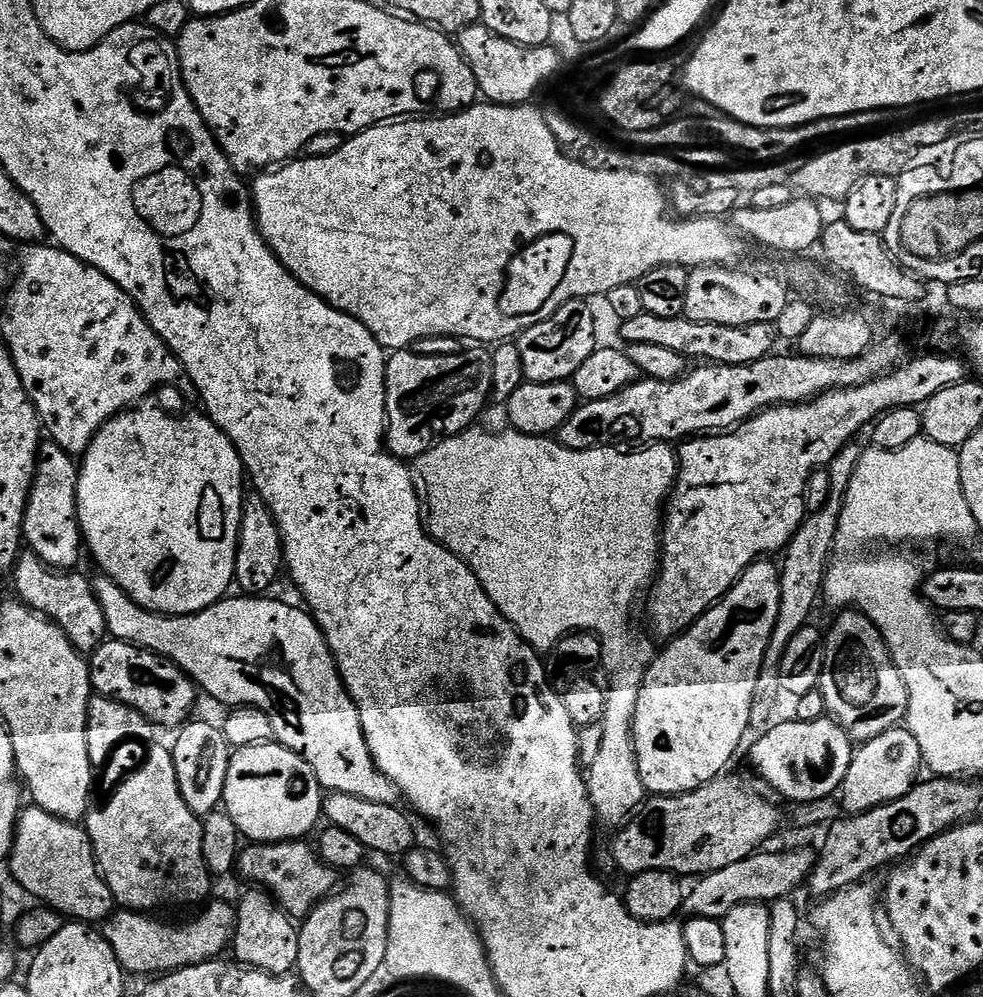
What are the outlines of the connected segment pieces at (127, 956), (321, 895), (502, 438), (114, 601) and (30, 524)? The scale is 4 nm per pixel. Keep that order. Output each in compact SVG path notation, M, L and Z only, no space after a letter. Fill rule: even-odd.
M209 901L196 918L178 926L162 922L147 913L121 909L103 923L102 931L125 973L167 974L215 959L224 948L229 947L235 929L235 909L226 902L214 901Z
M286 840L282 844L253 843L241 851L238 872L253 880L256 883L253 885L271 893L276 903L293 918L307 916L320 901L333 895L338 879L334 869L321 860L319 851L304 840Z
M473 426L466 432L460 433L459 436L448 436L445 440L440 441L439 444L433 444L432 448L425 452L423 456L419 457L418 465L420 464L420 472L418 468L418 476L422 481L422 492L426 497L426 527L428 530L428 535L432 537L433 540L440 541L444 547L448 548L453 554L459 558L459 560L464 560L468 563L468 567L471 568L472 573L478 578L478 582L482 586L482 590L486 590L486 594L490 598L490 602L494 602L494 606L498 606L498 610L507 620L510 621L512 627L520 633L521 638L528 645L537 652L541 654L551 653L552 649L555 648L557 642L561 640L564 636L568 636L572 632L593 632L596 636L600 638L601 644L604 646L604 659L602 661L603 667L606 669L608 667L608 672L612 675L612 681L607 681L606 691L608 697L606 698L606 710L604 711L604 719L600 724L600 729L602 730L602 750L598 750L598 758L594 761L594 766L587 769L586 776L588 781L588 787L590 789L590 795L592 797L592 810L597 821L605 820L608 824L616 824L615 826L620 826L625 823L645 803L646 793L644 791L644 783L642 778L638 774L638 762L636 761L636 751L634 750L634 742L632 741L632 723L634 722L634 710L638 706L638 690L642 686L644 681L644 673L648 671L649 664L652 663L654 659L654 651L652 652L652 646L648 642L640 642L639 638L636 637L636 632L632 629L632 607L636 604L636 599L643 597L645 593L649 591L650 585L655 581L658 575L658 569L660 566L660 545L662 543L662 509L665 507L666 501L672 491L676 486L676 474L678 471L678 456L675 451L672 452L667 443L661 442L658 444L649 444L647 446L641 447L639 450L621 450L616 446L609 446L607 448L591 448L590 450L570 450L566 446L562 446L559 439L549 438L546 436L527 436L521 432L515 430L507 430L508 432L487 432L486 429L480 428L481 426Z
M93 575L91 581L94 598L98 598L98 606L102 606L111 639L145 648L174 662L203 695L205 692L213 696L220 704L228 704L232 708L257 708L265 712L274 726L275 739L291 752L297 752L312 767L321 789L329 793L360 796L366 802L401 803L399 790L388 781L386 774L376 769L362 730L358 706L350 698L330 646L311 612L303 607L283 604L280 600L268 600L272 598L236 594L236 597L219 600L214 606L189 616L167 616L138 606L138 602L134 602L130 594L118 586L118 582L106 575Z
M51 442L40 445L40 457L36 462L36 476L28 495L24 515L23 543L39 558L41 564L53 570L72 570L77 567L82 552L82 537L78 522L77 461Z

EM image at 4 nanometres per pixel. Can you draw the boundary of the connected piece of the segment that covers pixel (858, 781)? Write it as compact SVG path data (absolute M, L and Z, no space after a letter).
M907 727L891 728L886 734L878 734L878 738L863 741L853 751L838 800L844 803L843 811L848 814L874 810L905 796L918 783L919 772L922 772L922 761L918 742L908 733Z

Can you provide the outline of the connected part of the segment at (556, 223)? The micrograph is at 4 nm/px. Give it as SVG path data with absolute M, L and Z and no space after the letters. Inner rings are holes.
M477 102L463 112L444 114L439 118L385 122L345 139L343 146L334 154L293 159L275 170L257 175L260 177L251 181L256 225L260 228L262 238L299 284L305 284L315 296L321 296L330 306L362 322L362 326L374 334L385 350L408 350L413 347L412 340L428 340L431 336L461 336L464 340L481 340L488 344L484 346L492 346L519 337L530 326L553 316L562 306L566 306L566 302L588 300L592 296L607 297L614 286L635 284L658 266L682 266L691 270L737 263L736 259L743 254L745 245L723 219L671 220L664 216L666 192L660 189L663 188L661 181L646 174L591 168L569 160L548 129L548 116L532 107Z

